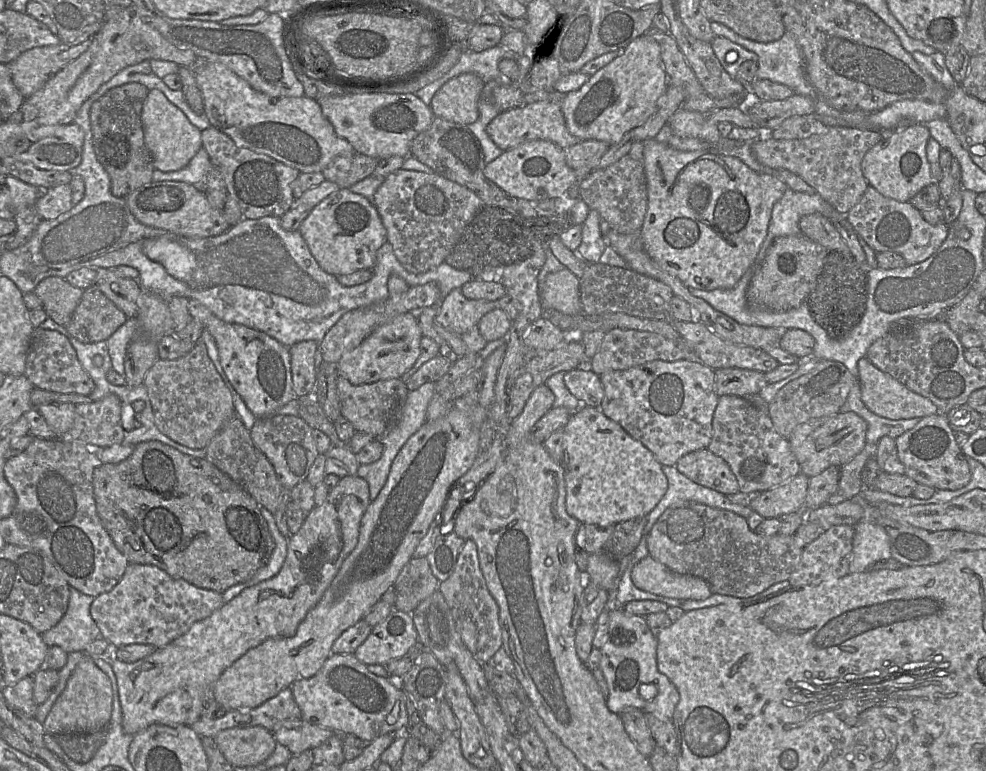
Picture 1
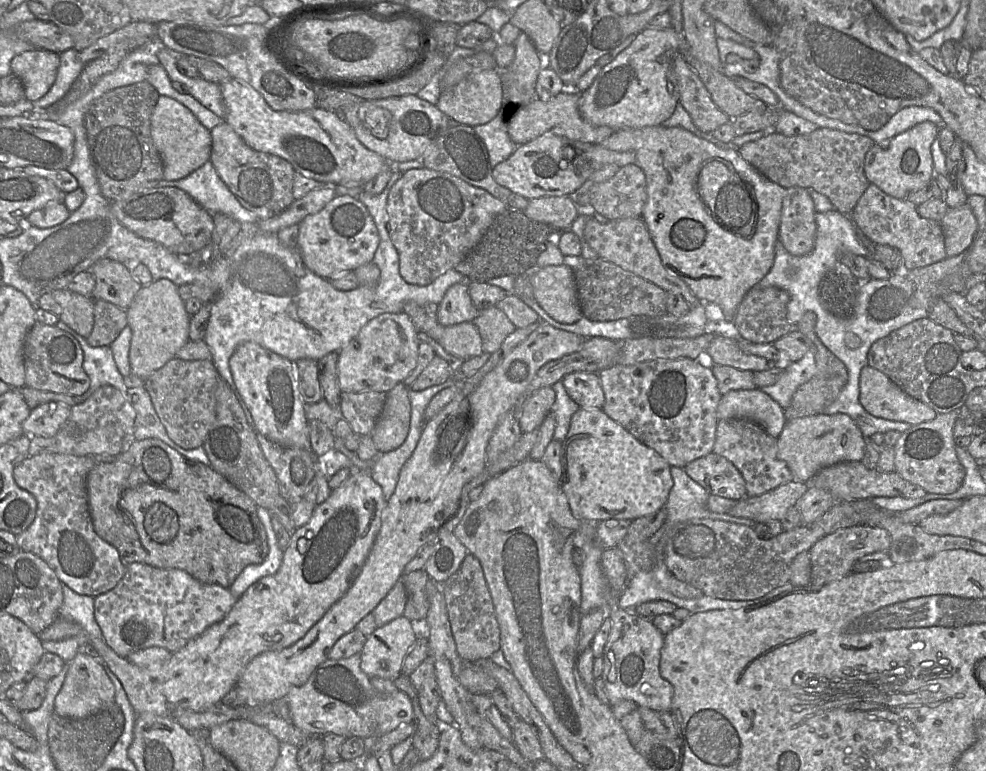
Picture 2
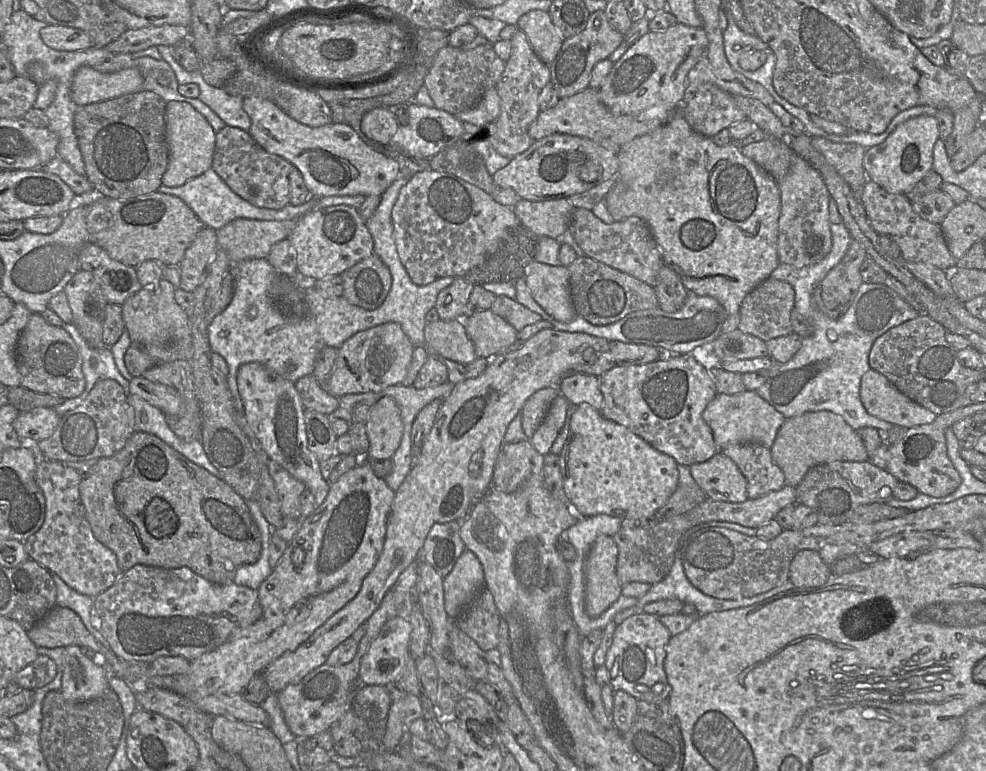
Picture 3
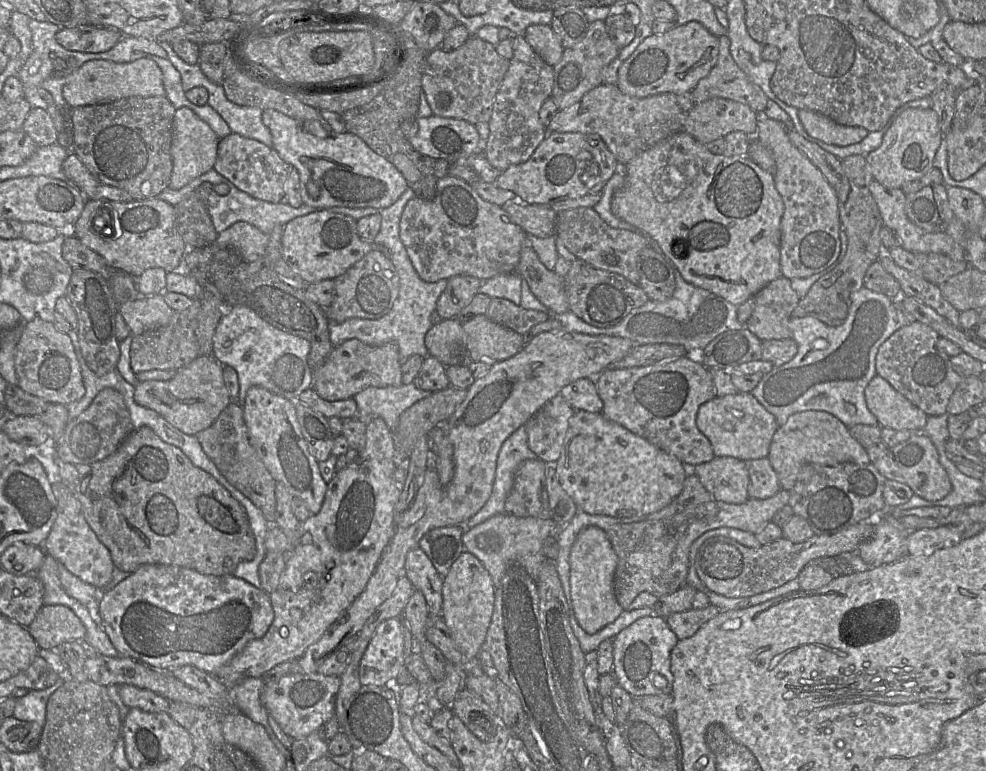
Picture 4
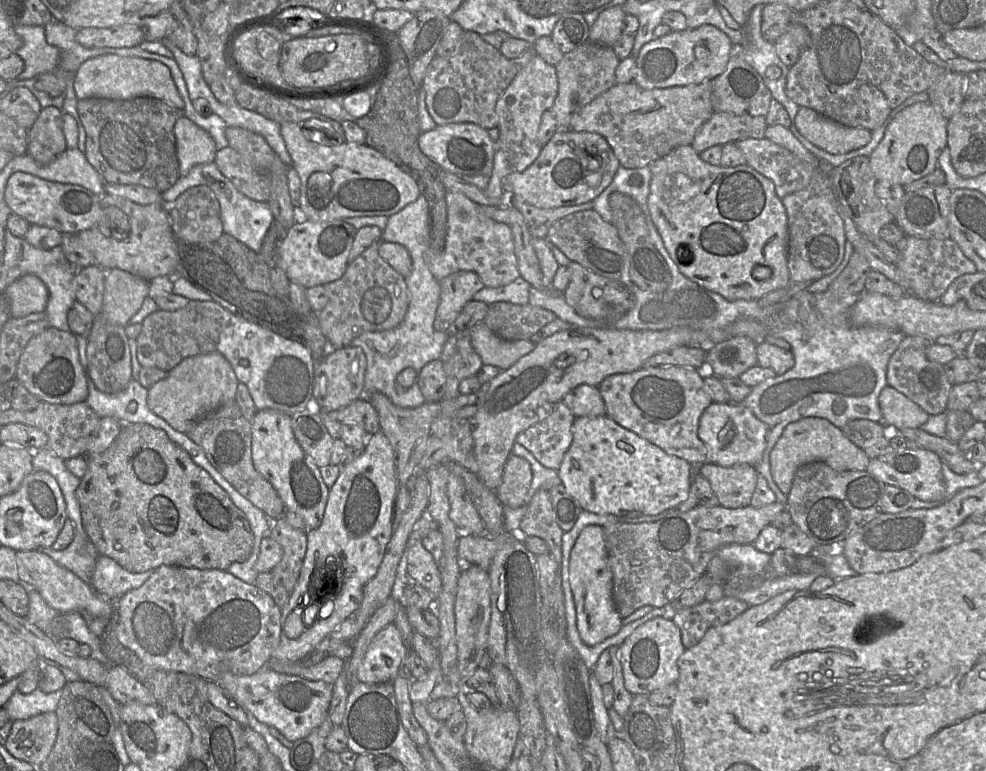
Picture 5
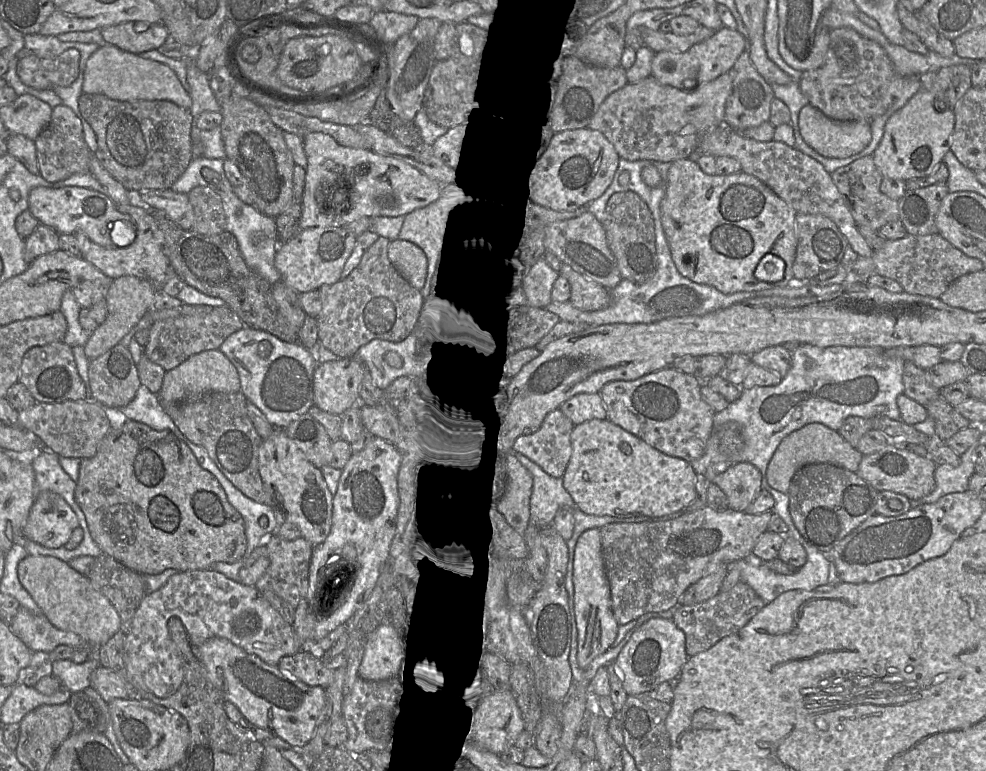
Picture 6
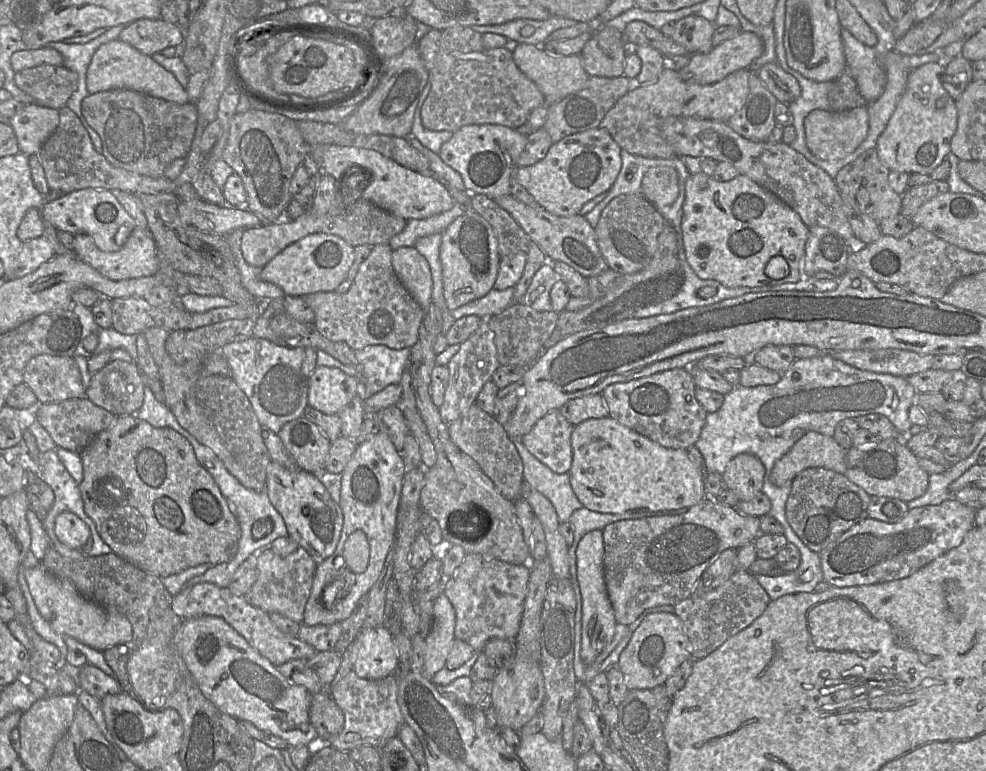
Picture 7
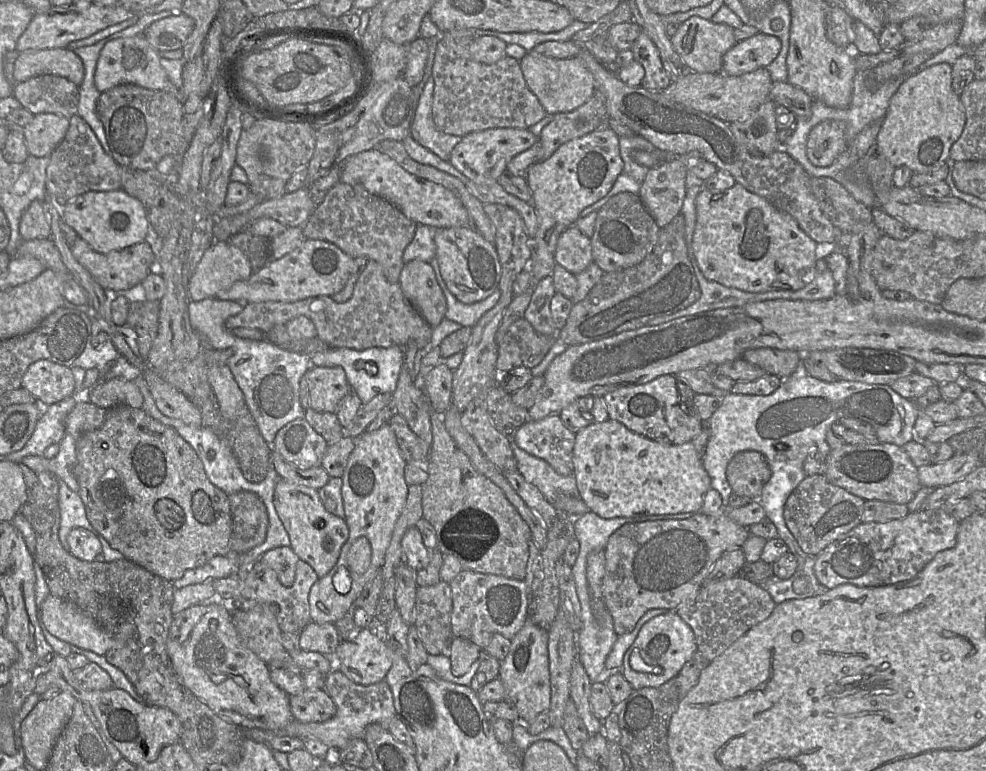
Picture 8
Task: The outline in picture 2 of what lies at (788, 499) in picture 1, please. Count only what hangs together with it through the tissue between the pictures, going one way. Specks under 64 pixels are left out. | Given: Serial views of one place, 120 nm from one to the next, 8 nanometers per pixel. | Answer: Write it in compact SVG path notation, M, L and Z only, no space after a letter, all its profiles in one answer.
M790 481L762 495L746 496L728 513L735 517L749 518L756 523L780 521L791 507L796 506L807 489L807 483Z

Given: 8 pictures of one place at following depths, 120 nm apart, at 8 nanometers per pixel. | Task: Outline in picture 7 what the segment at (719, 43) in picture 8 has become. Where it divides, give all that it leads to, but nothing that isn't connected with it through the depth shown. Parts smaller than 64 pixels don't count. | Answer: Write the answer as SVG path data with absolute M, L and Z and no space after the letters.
M690 15L675 22L671 38L684 46L688 54L707 53L714 47L712 36L716 25L707 19Z

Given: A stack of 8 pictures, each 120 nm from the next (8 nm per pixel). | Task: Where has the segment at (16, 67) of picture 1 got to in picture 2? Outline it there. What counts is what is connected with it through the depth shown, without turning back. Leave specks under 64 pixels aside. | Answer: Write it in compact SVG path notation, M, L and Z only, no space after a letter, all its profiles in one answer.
M36 49L16 55L10 62L11 72L23 83L25 98L34 102L52 87L60 64L60 53Z

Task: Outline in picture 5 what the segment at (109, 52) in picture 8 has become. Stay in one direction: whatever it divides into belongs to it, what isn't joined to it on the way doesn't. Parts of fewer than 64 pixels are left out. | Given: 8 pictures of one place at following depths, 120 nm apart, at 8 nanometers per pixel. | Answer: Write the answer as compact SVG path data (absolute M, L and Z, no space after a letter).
M115 54L90 58L78 68L74 90L78 100L94 97L111 100L150 97L162 100L177 109L184 108L184 101L173 81L170 69L163 63L150 59Z

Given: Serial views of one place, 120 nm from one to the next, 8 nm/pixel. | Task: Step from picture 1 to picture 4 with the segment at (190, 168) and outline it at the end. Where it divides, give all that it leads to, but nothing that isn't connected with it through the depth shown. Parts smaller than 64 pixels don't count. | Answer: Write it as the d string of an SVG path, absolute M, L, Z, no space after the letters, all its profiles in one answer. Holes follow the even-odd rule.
M214 168L209 170L208 172L200 175L199 177L192 180L186 186L182 187L179 190L173 190L170 188L164 189L157 198L164 200L165 202L171 204L172 206L177 205L179 202L187 198L191 193L198 189L198 194L201 199L205 202L209 215L214 224L215 230L217 233L221 233L222 231L229 228L236 222L243 221L249 224L254 225L263 233L270 236L273 228L277 225L284 226L290 220L304 216L311 212L314 212L315 209L306 204L302 204L302 206L295 208L289 205L286 201L271 203L268 201L260 200L254 198L247 194L244 191L241 191L236 186L234 186L226 177L219 174ZM218 184L226 184L229 187L229 194L225 196L220 196L216 191L214 186Z

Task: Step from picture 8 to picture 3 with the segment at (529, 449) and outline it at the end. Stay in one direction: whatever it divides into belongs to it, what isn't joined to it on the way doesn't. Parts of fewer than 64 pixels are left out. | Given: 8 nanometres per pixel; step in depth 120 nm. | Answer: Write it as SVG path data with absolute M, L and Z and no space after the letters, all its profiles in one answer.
M559 393L530 438L531 444L538 453L546 455L551 452L551 447L564 426L568 407L568 400Z

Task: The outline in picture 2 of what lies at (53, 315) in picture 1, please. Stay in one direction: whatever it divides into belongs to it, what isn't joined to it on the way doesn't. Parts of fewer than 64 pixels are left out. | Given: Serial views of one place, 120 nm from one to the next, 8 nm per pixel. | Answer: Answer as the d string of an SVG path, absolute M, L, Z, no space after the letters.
M67 288L54 290L51 294L61 307L59 320L87 338L94 325L94 299L72 292Z

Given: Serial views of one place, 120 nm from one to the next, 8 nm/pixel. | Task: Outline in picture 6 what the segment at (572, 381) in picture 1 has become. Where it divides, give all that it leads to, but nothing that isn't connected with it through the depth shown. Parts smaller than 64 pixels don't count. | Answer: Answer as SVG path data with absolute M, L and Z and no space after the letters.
M578 393L559 407L574 425L591 419L606 419L607 411L600 393Z

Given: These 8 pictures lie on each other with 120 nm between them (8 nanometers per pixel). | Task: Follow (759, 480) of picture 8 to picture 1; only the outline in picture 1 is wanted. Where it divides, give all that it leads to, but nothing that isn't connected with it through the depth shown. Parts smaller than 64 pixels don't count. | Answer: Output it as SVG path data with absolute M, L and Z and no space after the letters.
M708 448L685 454L675 466L695 483L724 495L739 492L737 478L728 463Z

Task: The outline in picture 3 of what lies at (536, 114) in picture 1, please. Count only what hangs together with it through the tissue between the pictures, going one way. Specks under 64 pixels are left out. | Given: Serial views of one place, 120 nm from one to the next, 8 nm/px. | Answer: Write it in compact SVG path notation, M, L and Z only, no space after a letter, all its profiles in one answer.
M588 87L570 97L560 98L553 108L540 110L537 118L530 125L528 133L534 141L557 133L580 136L591 139L617 154L627 142L657 130L668 121L669 119L658 118L640 121L631 115L613 112L601 101L599 90Z

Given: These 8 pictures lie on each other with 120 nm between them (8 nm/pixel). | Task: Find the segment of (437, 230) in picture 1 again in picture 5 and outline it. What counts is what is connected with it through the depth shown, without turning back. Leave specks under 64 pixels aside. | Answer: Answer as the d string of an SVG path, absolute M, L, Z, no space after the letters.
M446 191L447 232L442 248L431 246L425 262L435 279L442 280L459 270L475 272L487 287L510 284L520 276L511 227L487 217L481 205L460 192Z

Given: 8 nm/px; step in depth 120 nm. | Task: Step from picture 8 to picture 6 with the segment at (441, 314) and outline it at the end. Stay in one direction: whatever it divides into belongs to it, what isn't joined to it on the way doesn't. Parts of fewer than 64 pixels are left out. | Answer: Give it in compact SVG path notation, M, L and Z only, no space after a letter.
M396 239L390 241L387 256L401 277L412 288L420 291L424 277L424 261L419 247L411 242Z

